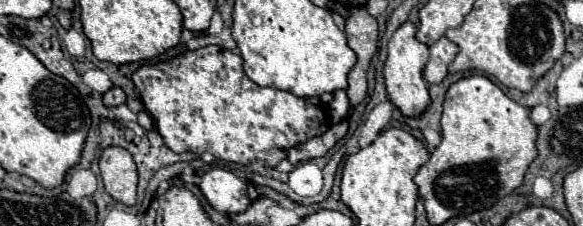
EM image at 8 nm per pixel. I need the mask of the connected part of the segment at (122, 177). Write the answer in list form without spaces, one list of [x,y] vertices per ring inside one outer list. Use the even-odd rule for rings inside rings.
[[[106,147],[100,161],[100,177],[104,181],[104,189],[116,201],[132,207],[136,203],[136,165],[132,155],[122,147]]]

